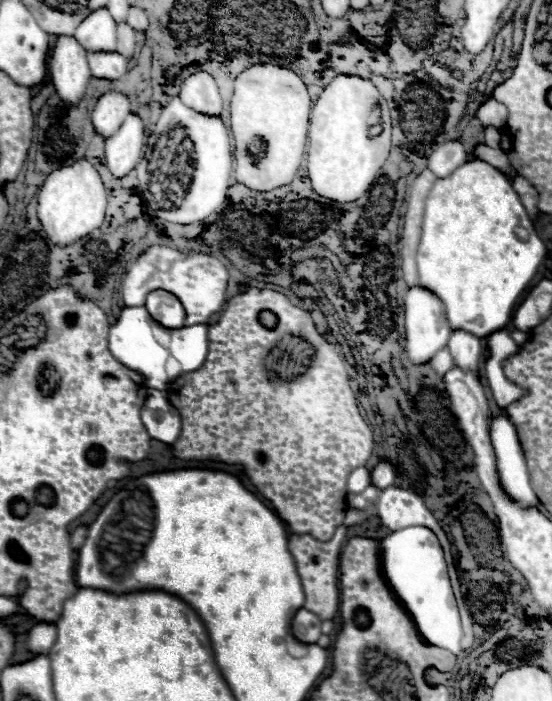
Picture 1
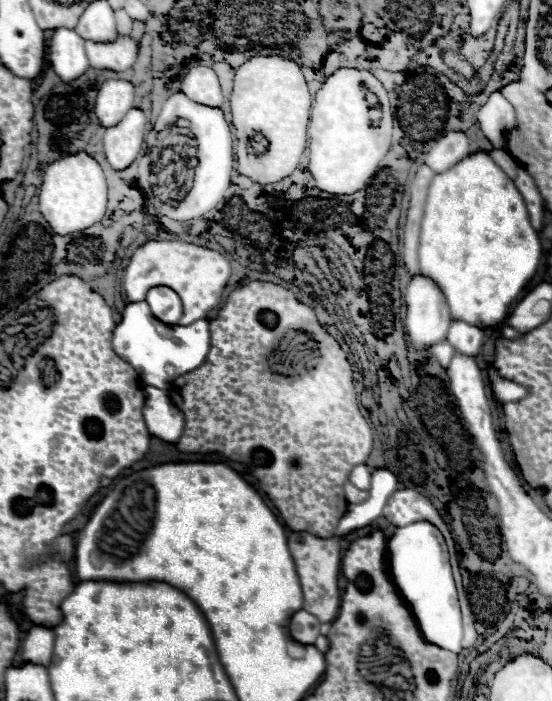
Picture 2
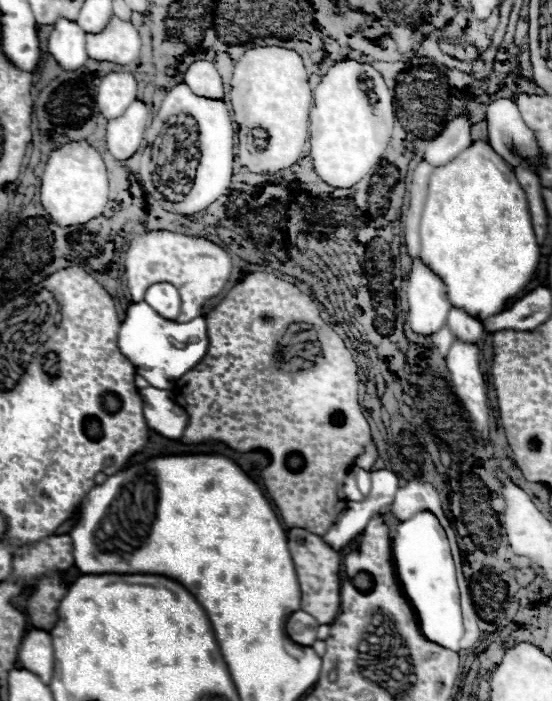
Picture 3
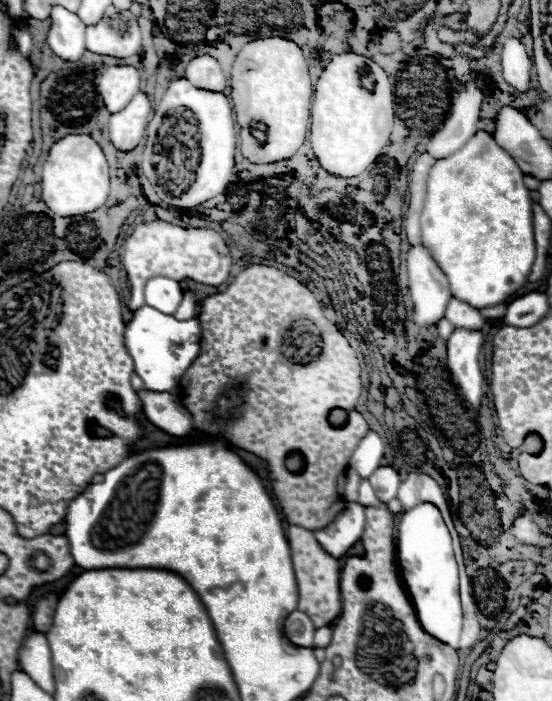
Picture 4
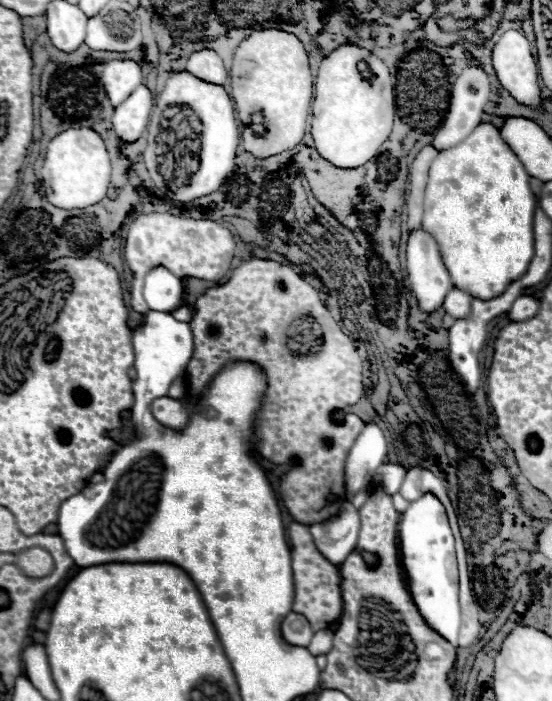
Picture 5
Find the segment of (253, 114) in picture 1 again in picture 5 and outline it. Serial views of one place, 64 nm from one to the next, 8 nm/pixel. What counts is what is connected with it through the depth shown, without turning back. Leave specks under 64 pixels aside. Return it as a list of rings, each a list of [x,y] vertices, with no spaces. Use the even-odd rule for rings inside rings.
[[[278,28],[254,30],[234,52],[230,94],[236,104],[238,118],[244,124],[242,146],[256,158],[268,158],[296,146],[306,128],[312,102],[312,72],[302,42]]]

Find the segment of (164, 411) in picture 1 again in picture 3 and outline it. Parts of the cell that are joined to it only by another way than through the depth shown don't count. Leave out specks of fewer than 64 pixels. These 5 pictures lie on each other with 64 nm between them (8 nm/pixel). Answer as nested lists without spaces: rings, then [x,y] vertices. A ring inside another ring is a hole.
[[[142,388],[139,390],[143,402],[143,414],[147,425],[164,438],[178,440],[182,438],[188,426],[188,414],[174,402],[174,394],[170,390],[158,388]]]

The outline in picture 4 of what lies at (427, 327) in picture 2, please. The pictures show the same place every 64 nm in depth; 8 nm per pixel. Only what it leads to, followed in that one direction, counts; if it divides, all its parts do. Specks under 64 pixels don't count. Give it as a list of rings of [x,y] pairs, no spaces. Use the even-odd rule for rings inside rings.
[[[424,244],[410,246],[408,250],[408,290],[414,304],[414,320],[420,326],[434,324],[444,318],[450,298],[446,274],[434,262]]]

